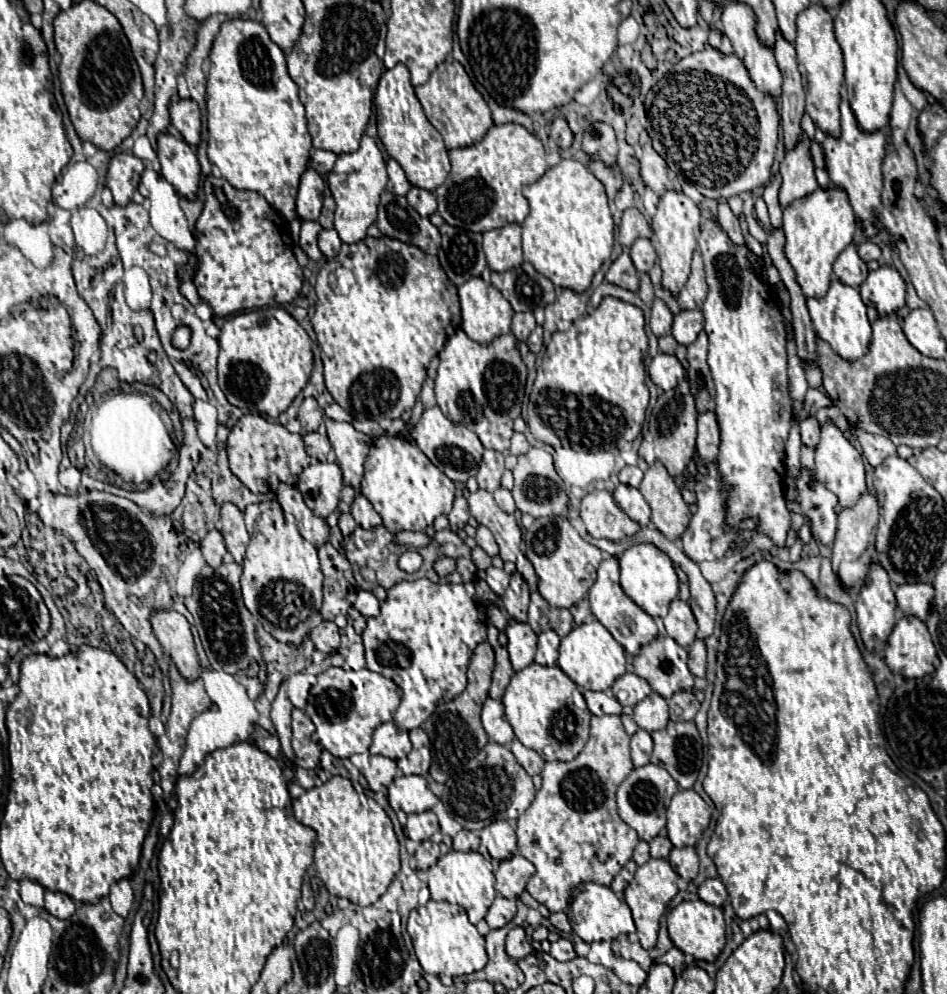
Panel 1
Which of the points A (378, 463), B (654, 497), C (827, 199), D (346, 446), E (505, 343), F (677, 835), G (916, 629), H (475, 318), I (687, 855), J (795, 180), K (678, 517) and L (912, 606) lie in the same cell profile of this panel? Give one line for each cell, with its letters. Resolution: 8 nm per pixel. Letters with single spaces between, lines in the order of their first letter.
A
B K
C
D
E
F
G
H
I
J
L

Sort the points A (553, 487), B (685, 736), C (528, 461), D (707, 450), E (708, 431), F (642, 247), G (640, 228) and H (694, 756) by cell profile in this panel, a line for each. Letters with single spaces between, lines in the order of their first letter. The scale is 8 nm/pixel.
A C
B H
D E
F
G

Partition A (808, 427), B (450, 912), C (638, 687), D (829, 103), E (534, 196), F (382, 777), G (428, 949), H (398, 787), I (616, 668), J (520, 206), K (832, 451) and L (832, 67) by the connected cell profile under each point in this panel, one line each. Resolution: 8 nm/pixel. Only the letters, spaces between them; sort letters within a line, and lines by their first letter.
A
B G
C
D L
E
F
H
I
J
K

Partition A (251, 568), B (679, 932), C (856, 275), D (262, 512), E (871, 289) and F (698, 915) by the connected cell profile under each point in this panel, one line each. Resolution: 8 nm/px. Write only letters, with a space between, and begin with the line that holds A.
A D
B F
C
E

